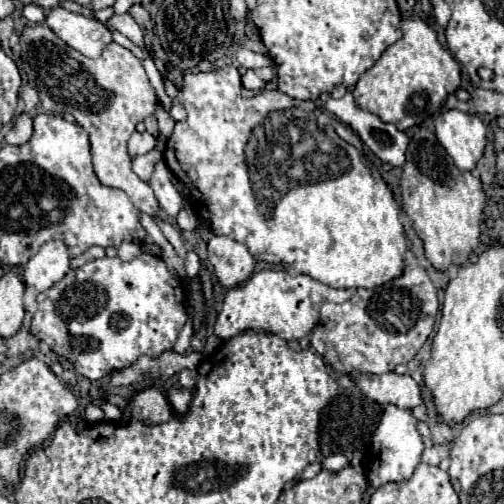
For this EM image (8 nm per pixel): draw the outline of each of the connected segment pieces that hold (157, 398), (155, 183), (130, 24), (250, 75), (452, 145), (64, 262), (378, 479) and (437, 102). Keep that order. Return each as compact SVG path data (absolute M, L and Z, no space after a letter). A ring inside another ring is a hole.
M158 387L142 389L134 397L134 417L144 423L164 423L172 417L172 407Z
M164 161L156 163L156 169L148 181L148 185L152 187L160 207L164 209L164 213L168 213L170 217L176 217L178 211L182 209L182 197L178 193L178 189L172 183L172 171L168 169L168 165Z
M124 13L124 15L114 15L110 21L108 21L108 27L112 29L112 31L120 31L122 35L126 35L132 43L136 43L136 45L144 45L144 35L142 35L142 29L138 27L138 23L128 15L128 13Z
M252 69L244 71L244 75L242 75L242 85L244 85L246 89L256 89L256 91L260 91L260 89L266 87L266 83L264 83Z
M444 109L434 117L436 137L460 171L472 171L486 147L486 125L478 115Z
M50 241L40 247L40 251L28 261L22 269L22 279L26 285L36 287L38 291L50 289L70 271L70 253L66 243Z
M388 405L384 411L384 417L372 435L372 453L378 461L368 463L368 481L372 487L380 487L390 481L408 481L416 467L422 461L422 435L418 433L418 419L412 415L410 409L400 409L396 405Z
M402 17L400 29L402 39L390 45L376 65L358 79L352 95L360 109L368 109L404 131L434 115L444 99L460 87L460 63L440 45L436 31L424 17Z

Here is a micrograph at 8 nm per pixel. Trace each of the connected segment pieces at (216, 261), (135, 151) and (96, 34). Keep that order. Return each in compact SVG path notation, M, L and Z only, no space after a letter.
M214 235L208 241L208 259L224 287L234 287L248 279L256 265L256 259L250 255L248 247L226 235Z
M134 131L132 137L128 139L128 153L130 153L132 157L144 155L144 153L152 151L154 145L156 145L156 137L154 137L154 135L150 135L148 131L144 131L144 133Z
M54 7L48 17L46 25L70 47L80 51L82 55L96 59L108 43L112 43L110 29L100 23L98 19L68 11L64 7Z

